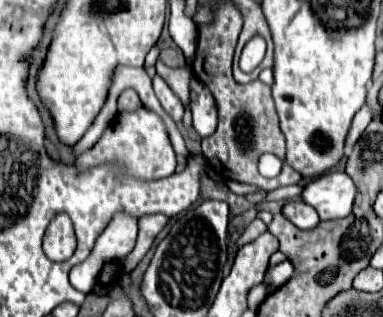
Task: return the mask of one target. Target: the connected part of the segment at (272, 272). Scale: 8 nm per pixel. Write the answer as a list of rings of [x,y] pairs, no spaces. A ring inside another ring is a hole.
[[[289,261],[273,265],[273,267],[267,269],[267,275],[265,275],[267,287],[281,287],[283,283],[289,281],[291,275],[293,275],[293,265]]]

